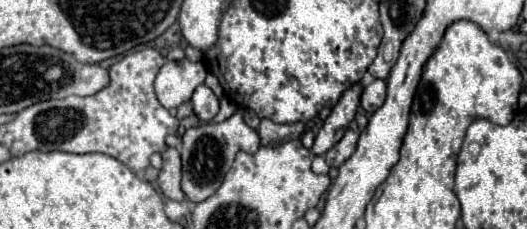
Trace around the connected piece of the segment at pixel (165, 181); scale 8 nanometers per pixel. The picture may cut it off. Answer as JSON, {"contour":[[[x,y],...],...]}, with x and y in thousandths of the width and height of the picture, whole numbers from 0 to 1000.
{"contour":[[[317,651],[306,668],[309,686],[309,729],[302,747],[298,799],[306,817],[306,834],[313,843],[313,860],[332,869],[332,878],[347,878],[347,834],[343,834],[343,694],[340,694],[340,659],[336,651]]]}

